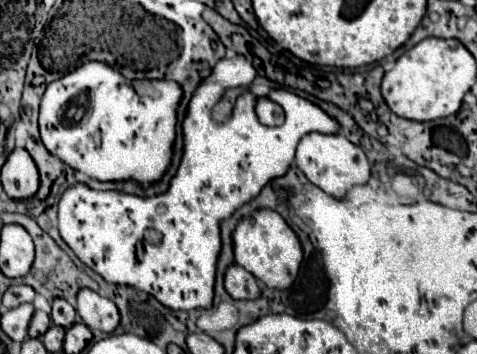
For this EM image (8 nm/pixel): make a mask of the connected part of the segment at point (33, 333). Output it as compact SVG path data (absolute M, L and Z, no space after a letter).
M35 312L33 314L33 320L31 320L31 326L29 326L29 338L43 338L45 336L45 332L49 330L49 326L51 326L51 318L49 318L49 314L45 314L45 312Z

